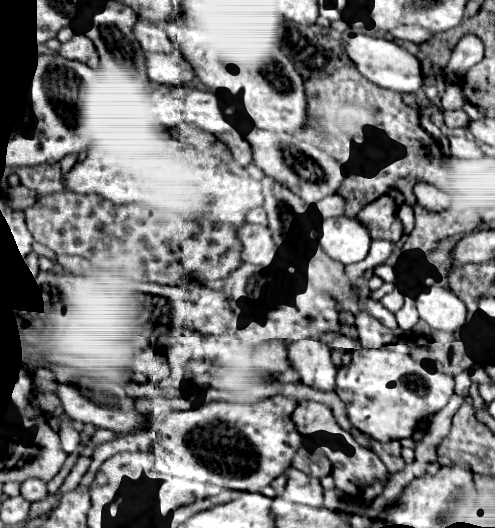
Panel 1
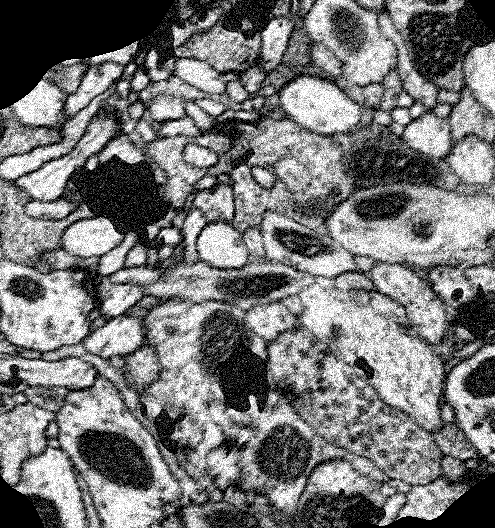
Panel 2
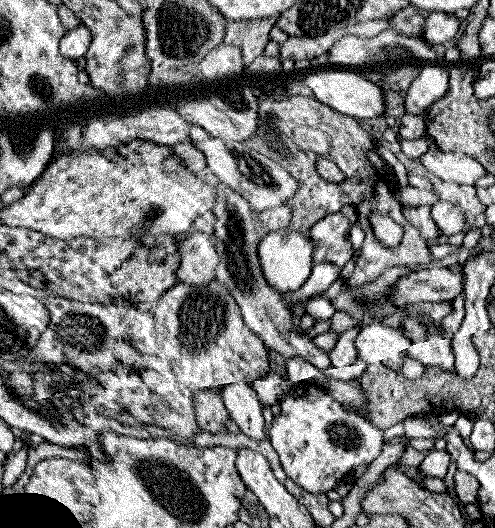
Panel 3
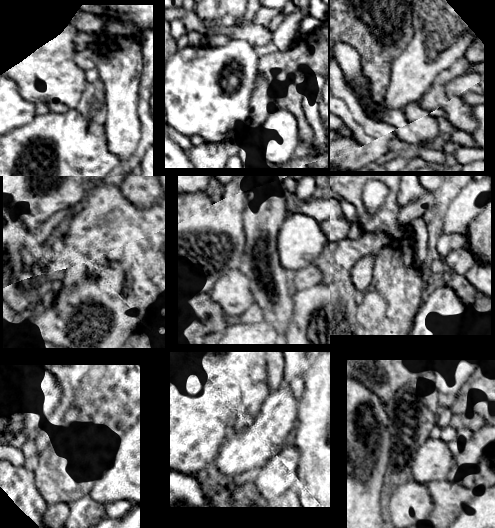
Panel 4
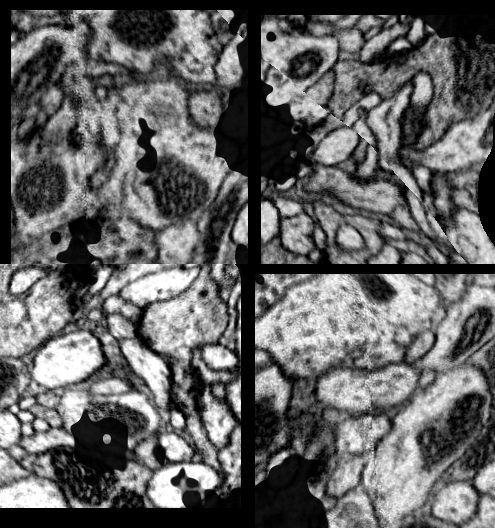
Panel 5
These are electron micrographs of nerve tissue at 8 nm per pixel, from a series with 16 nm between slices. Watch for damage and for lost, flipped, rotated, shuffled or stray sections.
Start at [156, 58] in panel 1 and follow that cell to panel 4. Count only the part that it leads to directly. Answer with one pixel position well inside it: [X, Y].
[277, 475]

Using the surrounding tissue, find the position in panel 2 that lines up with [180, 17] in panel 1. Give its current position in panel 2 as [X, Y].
[486, 241]

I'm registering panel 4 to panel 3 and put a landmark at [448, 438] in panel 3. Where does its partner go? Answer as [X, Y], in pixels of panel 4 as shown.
[300, 8]

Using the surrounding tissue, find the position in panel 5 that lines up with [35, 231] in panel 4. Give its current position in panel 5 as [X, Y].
[91, 61]

